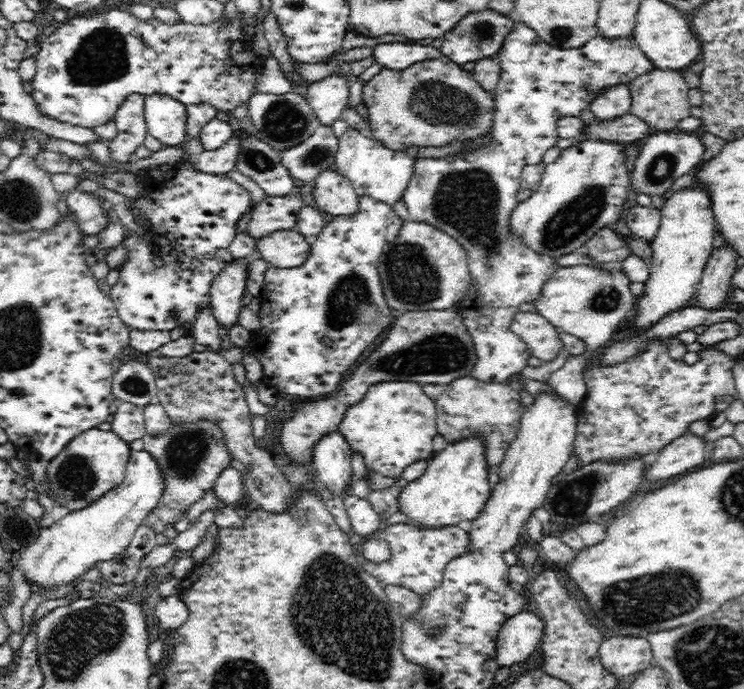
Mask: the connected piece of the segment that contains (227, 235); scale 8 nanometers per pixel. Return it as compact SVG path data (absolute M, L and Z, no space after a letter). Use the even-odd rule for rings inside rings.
M176 162L170 165L170 170L160 176L151 178L149 173L138 175L147 187L146 196L129 200L128 209L137 209L139 220L145 217L150 226L145 235L130 236L122 244L127 248L126 260L118 268L120 279L108 287L107 293L116 307L119 317L128 328L141 331L171 331L182 328L189 332L197 317L200 307L211 308L209 290L212 281L224 268L234 261L229 251L232 239L238 234L237 222L247 214L252 204L250 191L232 181L226 174L215 176L197 172L191 162ZM162 254L162 266L158 268L153 263L154 257Z

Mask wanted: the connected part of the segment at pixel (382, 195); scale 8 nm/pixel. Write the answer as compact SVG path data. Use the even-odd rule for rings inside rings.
M350 128L339 138L335 163L336 171L352 183L358 197L368 196L374 201L392 206L403 197L414 174L415 158L410 154L396 154L396 151L365 138L360 132Z

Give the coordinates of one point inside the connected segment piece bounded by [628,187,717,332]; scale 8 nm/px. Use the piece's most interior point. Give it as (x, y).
(683, 243)

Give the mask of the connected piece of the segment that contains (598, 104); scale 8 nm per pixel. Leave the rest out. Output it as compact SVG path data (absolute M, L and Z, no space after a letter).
M616 85L614 88L600 93L592 102L590 110L594 112L598 124L603 125L604 122L612 121L622 114L628 113L631 102L632 95L629 85Z

